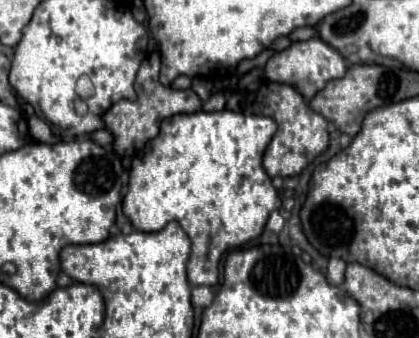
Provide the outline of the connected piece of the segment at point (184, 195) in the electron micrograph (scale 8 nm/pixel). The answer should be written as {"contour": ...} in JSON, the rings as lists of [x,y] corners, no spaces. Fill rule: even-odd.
{"contour":[[[196,111],[190,115],[172,115],[160,123],[160,133],[140,155],[134,157],[128,181],[128,193],[122,201],[122,211],[138,231],[160,231],[166,223],[178,221],[192,241],[188,259],[190,285],[216,285],[218,263],[224,251],[240,247],[258,237],[268,221],[268,215],[280,207],[276,189],[262,167],[262,155],[276,133],[276,121],[262,115],[245,115],[241,111]]]}

